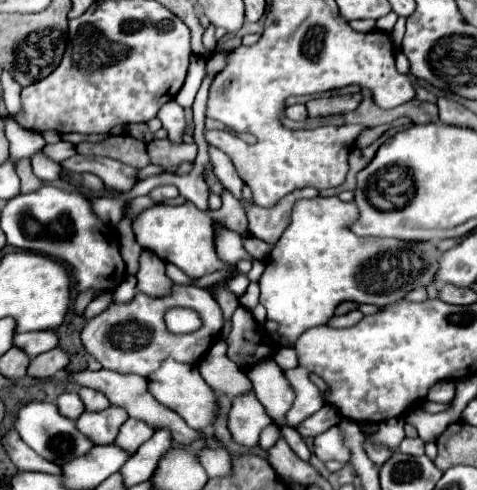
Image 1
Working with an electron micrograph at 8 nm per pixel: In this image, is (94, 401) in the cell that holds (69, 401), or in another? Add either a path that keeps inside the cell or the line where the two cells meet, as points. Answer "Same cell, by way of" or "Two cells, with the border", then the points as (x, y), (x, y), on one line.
Two cells, with the border (78, 389), (80, 398), (82, 399), (82, 402), (84, 402), (85, 411)

